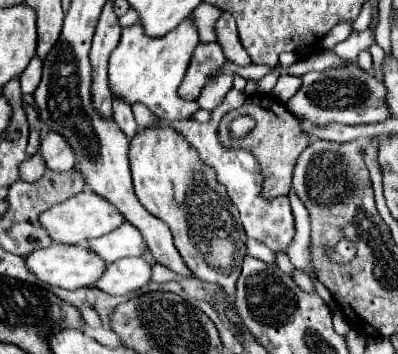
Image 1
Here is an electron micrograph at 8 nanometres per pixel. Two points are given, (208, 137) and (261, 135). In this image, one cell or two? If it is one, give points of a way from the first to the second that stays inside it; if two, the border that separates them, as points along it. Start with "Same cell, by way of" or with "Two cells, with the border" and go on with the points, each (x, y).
Two cells, with the border (238, 109), (228, 112), (222, 118), (218, 128), (218, 137), (227, 148), (242, 147), (245, 150), (249, 150), (257, 157), (259, 163)

